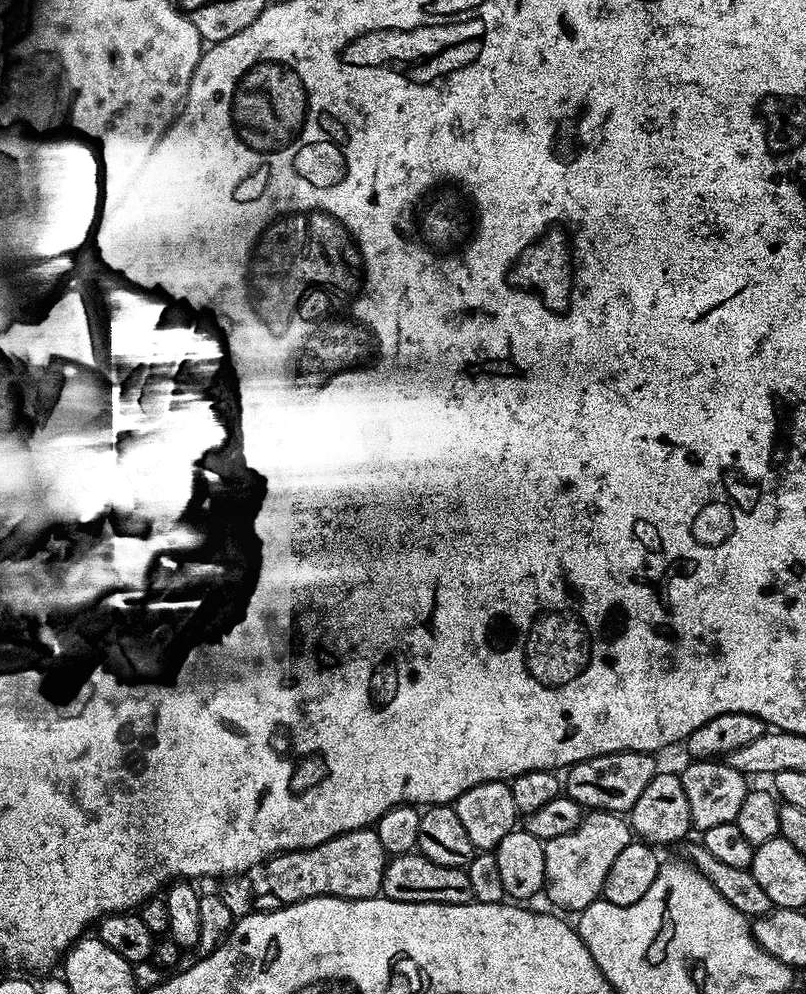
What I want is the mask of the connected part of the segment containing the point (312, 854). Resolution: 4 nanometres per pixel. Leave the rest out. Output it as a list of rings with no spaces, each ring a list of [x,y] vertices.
[[[375,827],[359,828],[341,836],[330,838],[330,842],[322,842],[313,848],[303,848],[297,852],[281,852],[263,865],[262,873],[268,879],[267,891],[273,892],[281,899],[283,905],[297,904],[319,896],[333,896],[343,900],[369,900],[371,896],[381,895],[380,887],[384,877],[384,868],[390,857],[384,851],[382,842],[378,842]]]

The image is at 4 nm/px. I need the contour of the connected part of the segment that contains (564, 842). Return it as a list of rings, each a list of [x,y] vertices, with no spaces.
[[[589,811],[583,822],[570,830],[570,834],[562,834],[562,838],[547,841],[544,846],[544,892],[549,902],[572,914],[578,914],[595,900],[601,899],[606,874],[610,874],[610,866],[614,866],[614,858],[618,858],[618,854],[622,854],[622,850],[626,850],[626,846],[633,843],[633,840],[634,833],[623,815]]]

